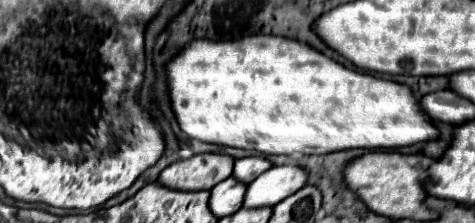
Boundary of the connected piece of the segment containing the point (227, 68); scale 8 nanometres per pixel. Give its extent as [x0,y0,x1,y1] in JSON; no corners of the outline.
[170,36,438,154]

